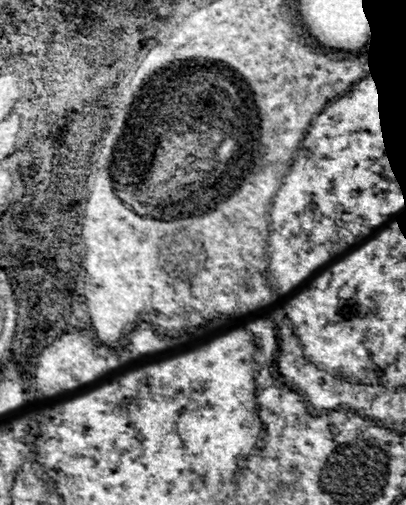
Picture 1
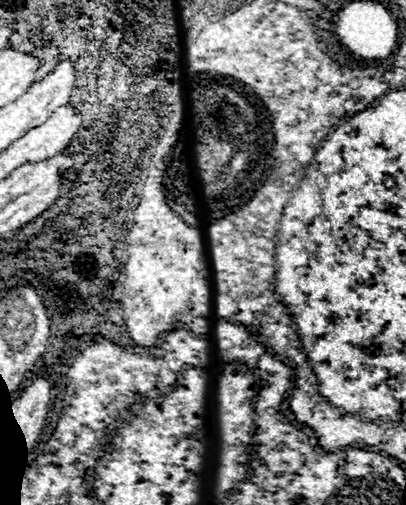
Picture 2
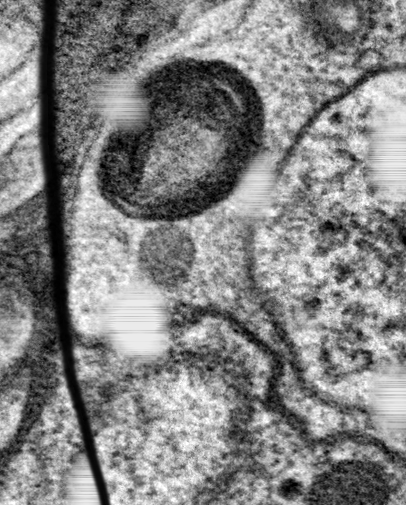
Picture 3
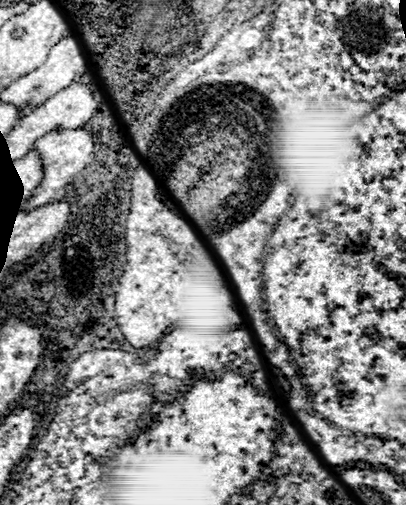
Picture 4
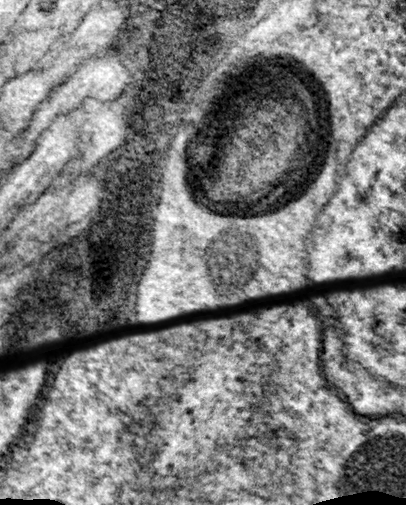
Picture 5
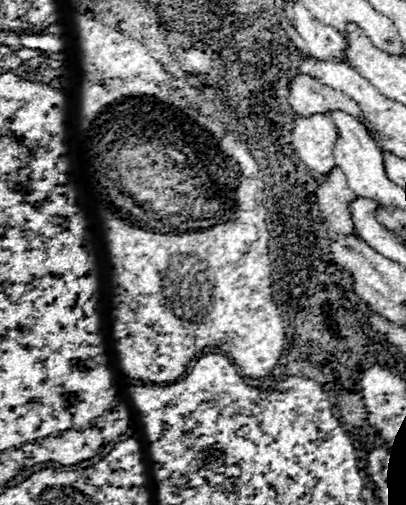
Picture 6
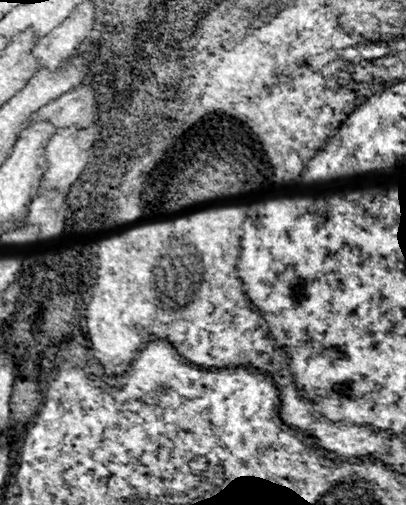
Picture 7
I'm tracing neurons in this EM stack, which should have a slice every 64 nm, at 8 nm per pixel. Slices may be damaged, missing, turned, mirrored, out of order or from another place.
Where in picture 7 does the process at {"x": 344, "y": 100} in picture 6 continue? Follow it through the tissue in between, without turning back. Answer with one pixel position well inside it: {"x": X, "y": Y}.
{"x": 76, "y": 107}

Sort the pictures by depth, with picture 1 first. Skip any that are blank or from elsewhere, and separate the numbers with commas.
1, 2, 3, 4, 5, 6, 7

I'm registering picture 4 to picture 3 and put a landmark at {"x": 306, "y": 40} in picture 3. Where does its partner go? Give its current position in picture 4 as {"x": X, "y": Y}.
{"x": 330, "y": 58}

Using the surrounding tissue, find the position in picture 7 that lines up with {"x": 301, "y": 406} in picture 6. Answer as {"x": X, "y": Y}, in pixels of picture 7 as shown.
{"x": 75, "y": 394}

